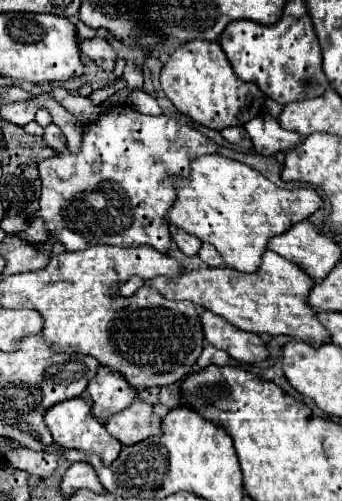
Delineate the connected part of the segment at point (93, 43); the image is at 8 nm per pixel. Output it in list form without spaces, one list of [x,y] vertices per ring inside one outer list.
[[[94,37],[90,41],[80,41],[80,51],[84,57],[96,61],[104,71],[114,71],[116,65],[116,51],[110,47],[110,43],[102,37]]]

